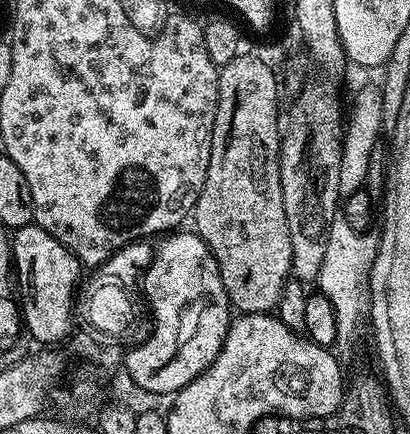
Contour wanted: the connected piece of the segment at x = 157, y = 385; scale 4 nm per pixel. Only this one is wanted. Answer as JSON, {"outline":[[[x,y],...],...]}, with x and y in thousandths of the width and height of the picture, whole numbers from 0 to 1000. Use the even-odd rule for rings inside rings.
{"outline":[[[468,530],[449,532],[422,532],[388,555],[393,562],[378,574],[373,604],[349,629],[346,643],[349,680],[361,680],[356,700],[366,712],[371,765],[366,779],[356,779],[354,795],[315,802],[300,813],[305,820],[298,848],[315,857],[317,871],[337,889],[356,901],[373,901],[376,908],[434,906],[463,880],[473,880],[483,862],[500,857],[532,825],[561,744],[561,703],[541,659],[532,604],[490,544],[480,544]]]}

